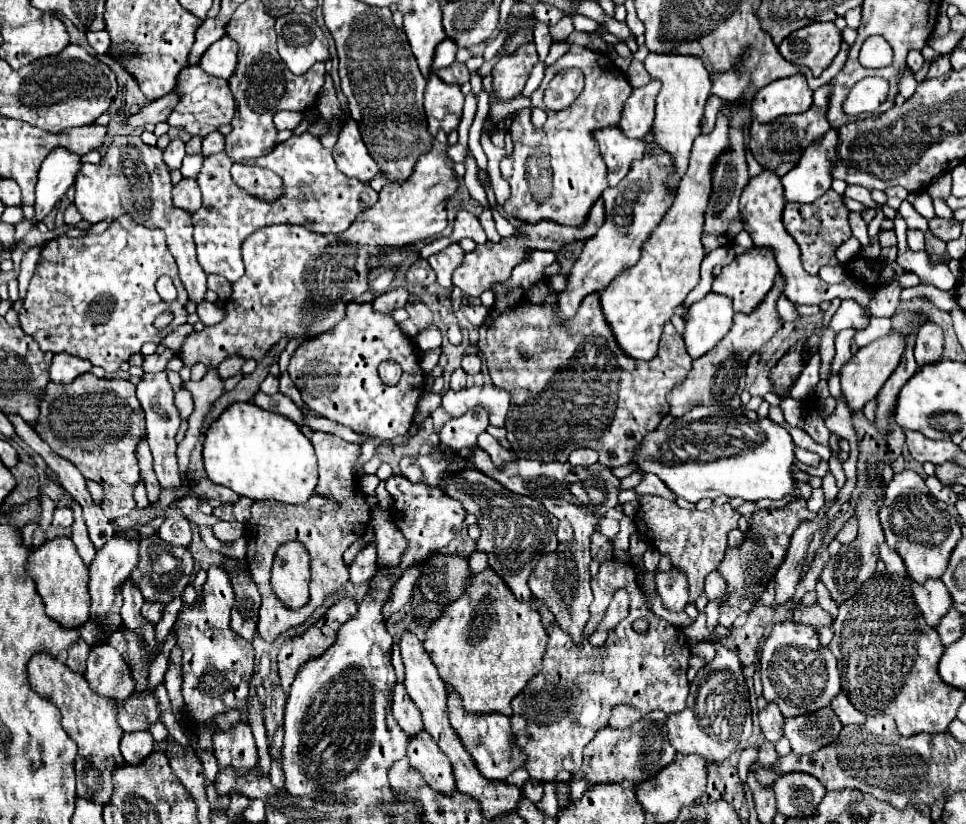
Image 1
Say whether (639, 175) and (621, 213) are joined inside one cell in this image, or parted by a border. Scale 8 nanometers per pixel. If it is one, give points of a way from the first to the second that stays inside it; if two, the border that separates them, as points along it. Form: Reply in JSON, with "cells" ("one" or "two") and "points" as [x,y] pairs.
{"cells":"one","points":[[627,191]]}

